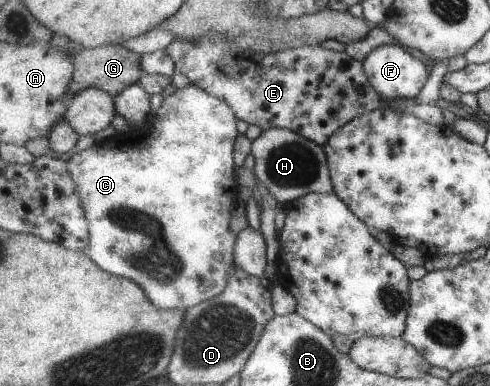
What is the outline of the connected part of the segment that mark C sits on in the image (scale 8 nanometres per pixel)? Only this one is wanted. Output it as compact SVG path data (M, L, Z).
M189 84L164 98L155 115L150 116L143 127L115 134L109 140L96 143L90 148L74 154L67 161L67 166L69 166L73 180L77 182L77 194L81 194L85 216L89 218L89 231L91 232L91 236L89 236L91 242L87 249L89 258L102 270L139 284L157 308L186 312L193 306L222 294L231 278L229 268L235 265L235 246L238 238L237 232L231 228L231 218L237 208L239 202L237 196L240 191L239 178L237 178L238 167L235 166L235 160L233 160L233 146L235 146L237 134L241 133L237 131L237 116L235 116L233 108L225 100L209 94L207 90Z

